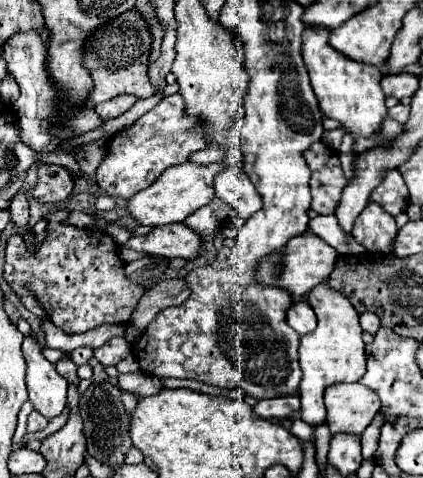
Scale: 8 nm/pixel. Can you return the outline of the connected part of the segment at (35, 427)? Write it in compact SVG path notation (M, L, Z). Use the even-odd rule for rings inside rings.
M31 413L29 415L29 419L27 419L27 433L35 433L35 431L41 431L41 429L45 429L47 427L47 419L43 417L43 415L39 415L39 413Z

